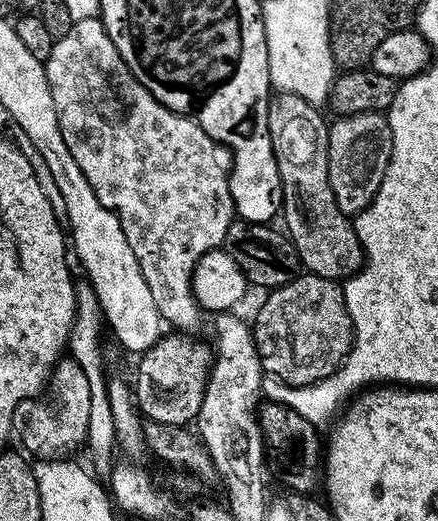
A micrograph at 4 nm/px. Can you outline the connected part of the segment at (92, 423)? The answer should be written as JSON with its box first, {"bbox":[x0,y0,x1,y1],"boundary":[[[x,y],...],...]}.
{"bbox":[69,284,117,476],"boundary":[[[79,284],[76,285],[75,288],[75,323],[73,324],[73,328],[71,329],[71,337],[69,339],[69,354],[70,357],[74,358],[76,364],[81,368],[81,372],[85,372],[85,377],[89,379],[89,392],[93,392],[93,404],[89,411],[89,432],[87,433],[87,441],[85,443],[85,451],[87,450],[87,454],[91,457],[91,463],[89,463],[90,469],[94,471],[96,475],[99,476],[107,476],[111,473],[111,468],[113,465],[113,457],[111,458],[111,453],[116,453],[117,447],[115,444],[115,429],[113,428],[113,411],[109,408],[109,396],[107,395],[107,379],[109,377],[108,371],[103,371],[103,346],[99,343],[99,337],[102,336],[104,330],[105,334],[105,322],[102,317],[102,311],[99,308],[99,300],[95,296],[95,291],[91,289],[90,285],[87,284]]]}

